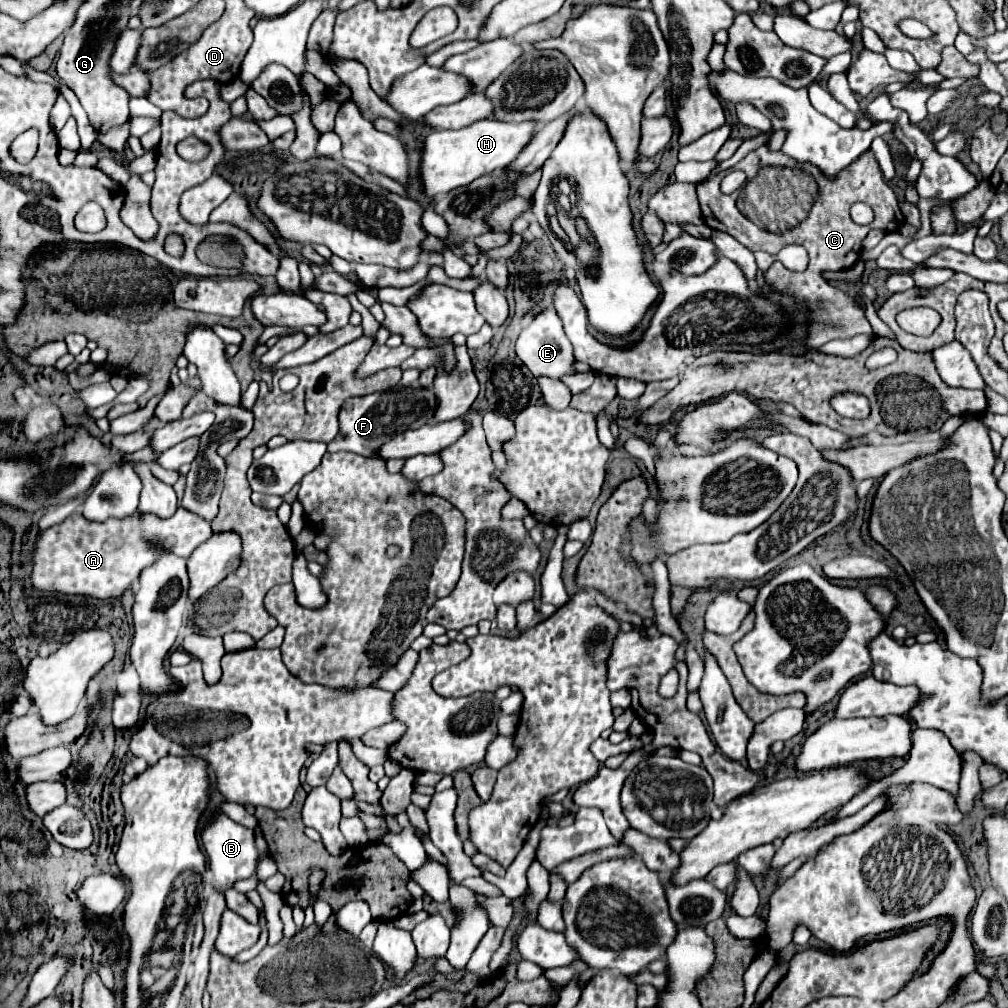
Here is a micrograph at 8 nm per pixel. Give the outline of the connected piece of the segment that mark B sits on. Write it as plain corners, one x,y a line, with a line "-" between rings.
216,814
216,818
206,824
202,830
202,842
206,848
206,854
210,858
210,870
212,870
212,886
218,892
226,892
234,886
234,882
250,878
256,868
258,848
254,842
254,830
244,828
242,824
230,820
226,814

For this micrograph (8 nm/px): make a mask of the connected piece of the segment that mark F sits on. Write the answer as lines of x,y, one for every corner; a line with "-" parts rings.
394,386
386,392
374,392
368,396
356,396
348,398
338,414
340,420
340,432
338,436
328,444
328,452
356,452
356,454
366,454
366,456
376,456
378,450
396,434
406,432
408,428
418,428
424,426
432,420
434,416
434,392
432,388
420,388
420,386

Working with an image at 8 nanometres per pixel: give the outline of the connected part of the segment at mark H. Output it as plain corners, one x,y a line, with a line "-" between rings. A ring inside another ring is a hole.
478,120
460,130
434,130
426,138
424,158
422,158
422,182
428,196
446,196
458,186
466,186
476,178
490,174
494,170
504,170
518,158
518,154
528,146
534,136
536,122
500,122
500,120

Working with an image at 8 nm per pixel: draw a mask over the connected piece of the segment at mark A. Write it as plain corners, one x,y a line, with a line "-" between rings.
178,508
176,514
166,520
154,514
140,516
136,512
134,516
122,520
110,518
106,522
90,522
80,514
72,514
38,538
32,586
38,592
80,594
100,600
120,598
132,588
132,582
138,580
140,572
154,562
150,540
160,540
172,554
188,558
212,534
210,524
186,508

